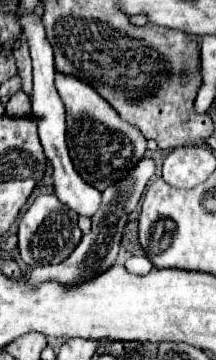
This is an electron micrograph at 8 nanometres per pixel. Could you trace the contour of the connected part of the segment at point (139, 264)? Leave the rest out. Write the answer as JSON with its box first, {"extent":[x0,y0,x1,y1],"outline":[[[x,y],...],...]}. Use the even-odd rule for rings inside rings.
{"extent":[126,255,152,275],"outline":[[[140,255],[140,257],[130,257],[130,259],[126,261],[126,269],[128,269],[130,273],[134,273],[134,275],[146,275],[146,273],[152,269],[152,263],[150,263],[144,255]]]}

